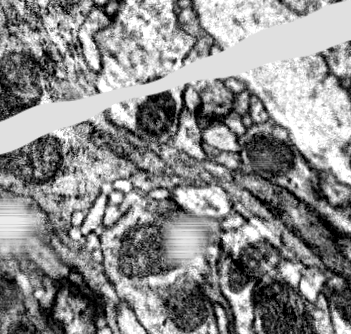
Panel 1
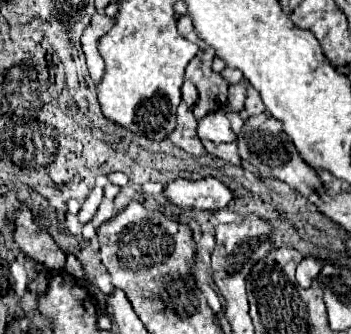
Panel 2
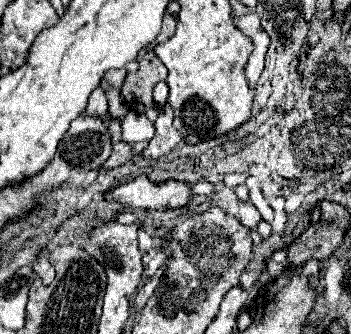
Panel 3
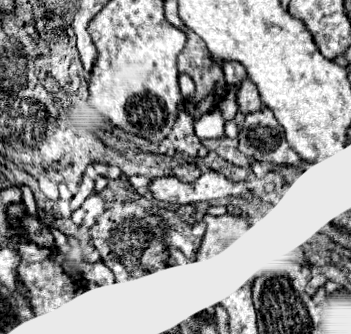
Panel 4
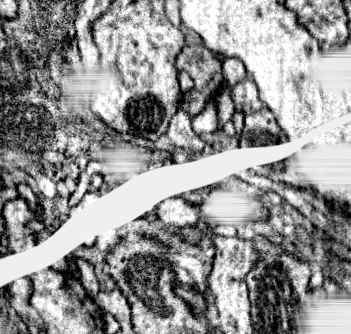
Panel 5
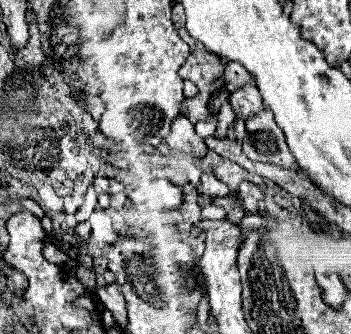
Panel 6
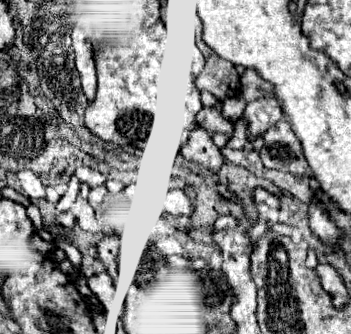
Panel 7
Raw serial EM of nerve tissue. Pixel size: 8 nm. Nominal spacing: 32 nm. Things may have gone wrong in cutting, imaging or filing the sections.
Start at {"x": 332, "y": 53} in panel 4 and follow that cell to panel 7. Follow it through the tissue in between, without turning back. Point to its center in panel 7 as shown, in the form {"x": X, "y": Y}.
{"x": 331, "y": 18}

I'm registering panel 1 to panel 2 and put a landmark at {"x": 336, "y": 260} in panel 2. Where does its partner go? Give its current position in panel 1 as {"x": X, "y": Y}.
{"x": 339, "y": 270}

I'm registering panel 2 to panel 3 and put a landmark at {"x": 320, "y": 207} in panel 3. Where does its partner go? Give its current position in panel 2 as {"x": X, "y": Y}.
{"x": 30, "y": 207}

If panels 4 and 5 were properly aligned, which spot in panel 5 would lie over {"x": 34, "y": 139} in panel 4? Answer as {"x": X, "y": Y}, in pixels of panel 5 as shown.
{"x": 39, "y": 147}

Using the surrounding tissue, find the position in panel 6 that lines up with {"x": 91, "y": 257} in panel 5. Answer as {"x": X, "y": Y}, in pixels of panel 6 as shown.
{"x": 88, "y": 251}

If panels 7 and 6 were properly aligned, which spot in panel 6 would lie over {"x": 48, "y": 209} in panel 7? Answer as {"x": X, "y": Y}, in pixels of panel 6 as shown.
{"x": 63, "y": 218}

